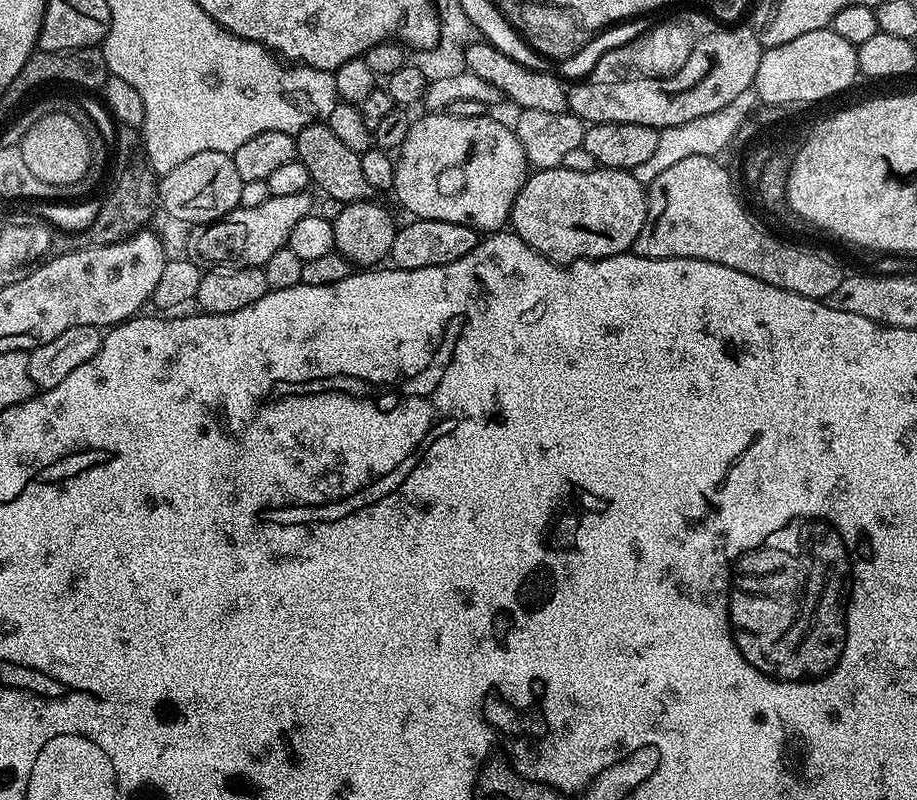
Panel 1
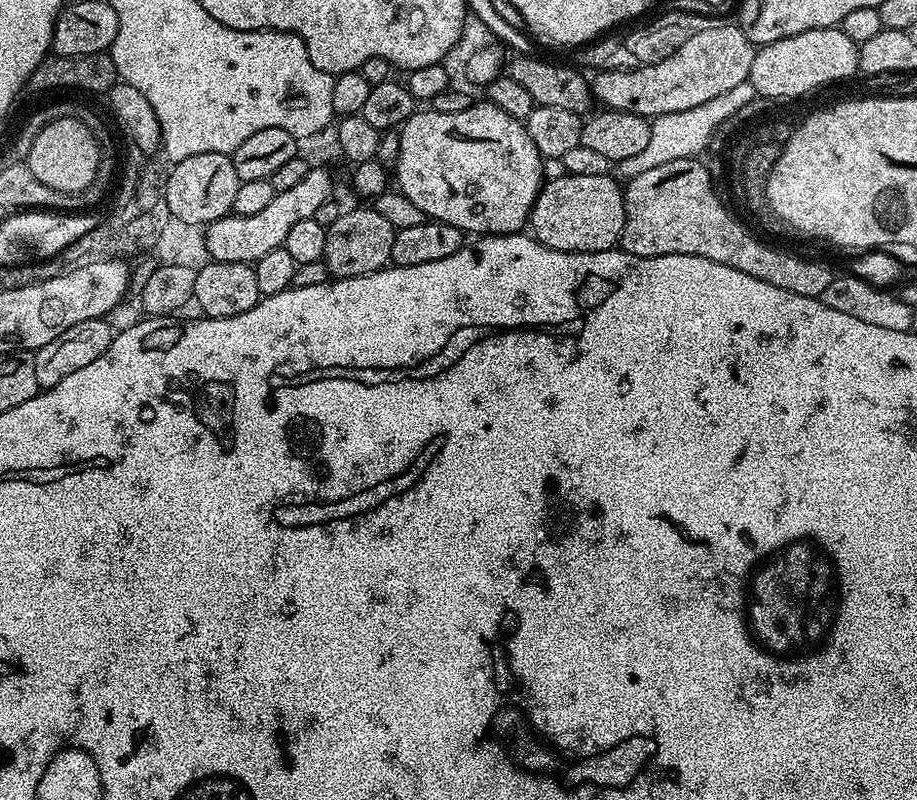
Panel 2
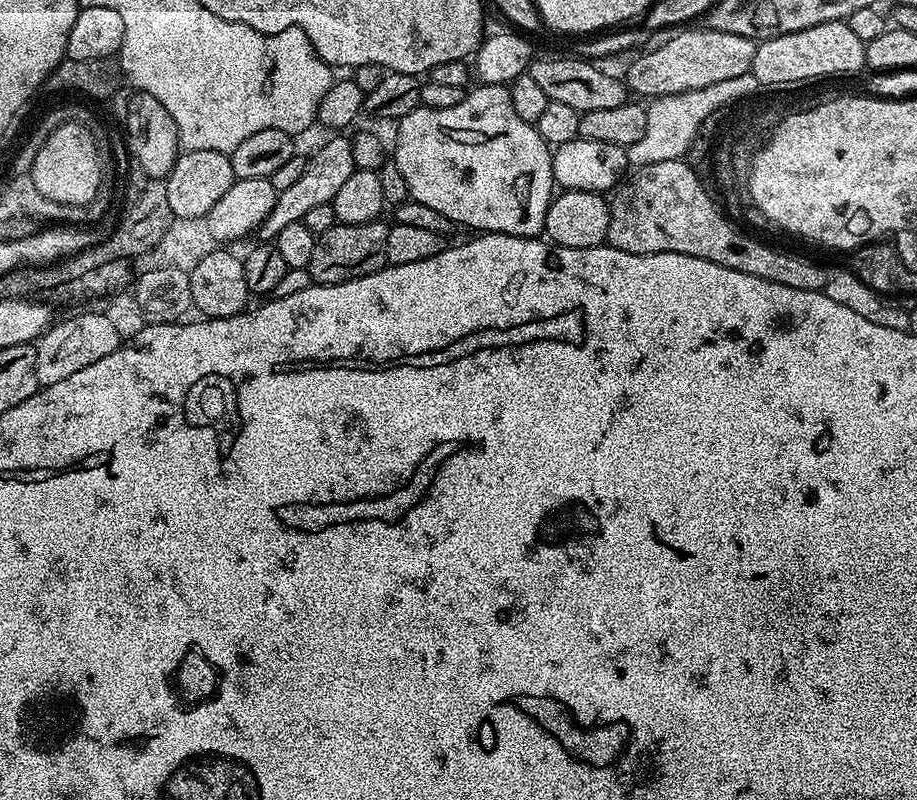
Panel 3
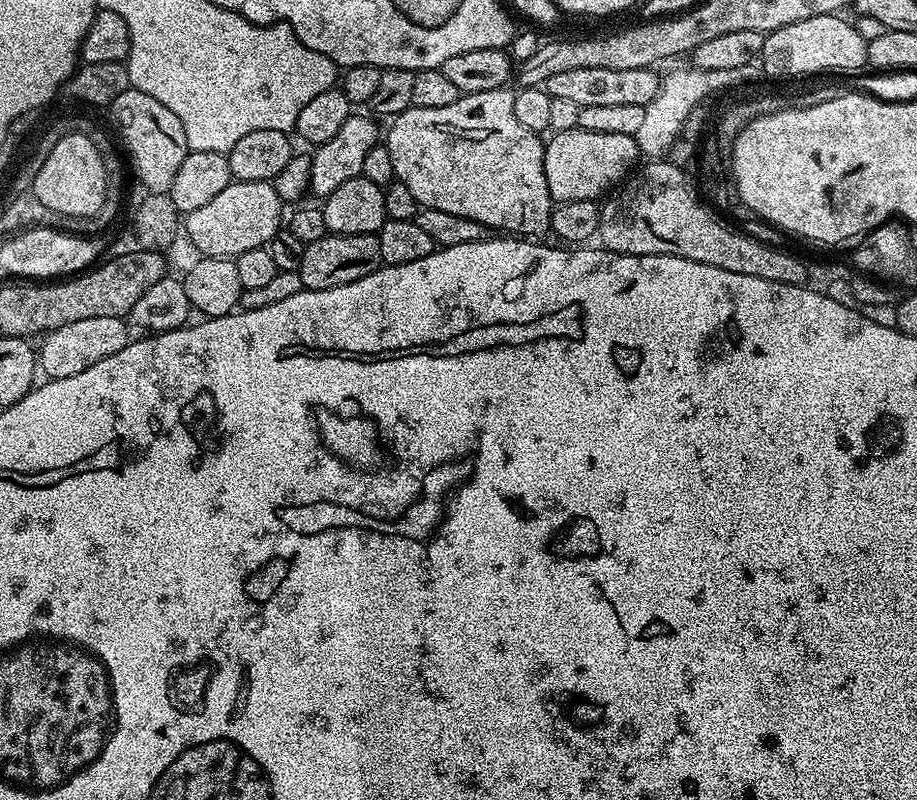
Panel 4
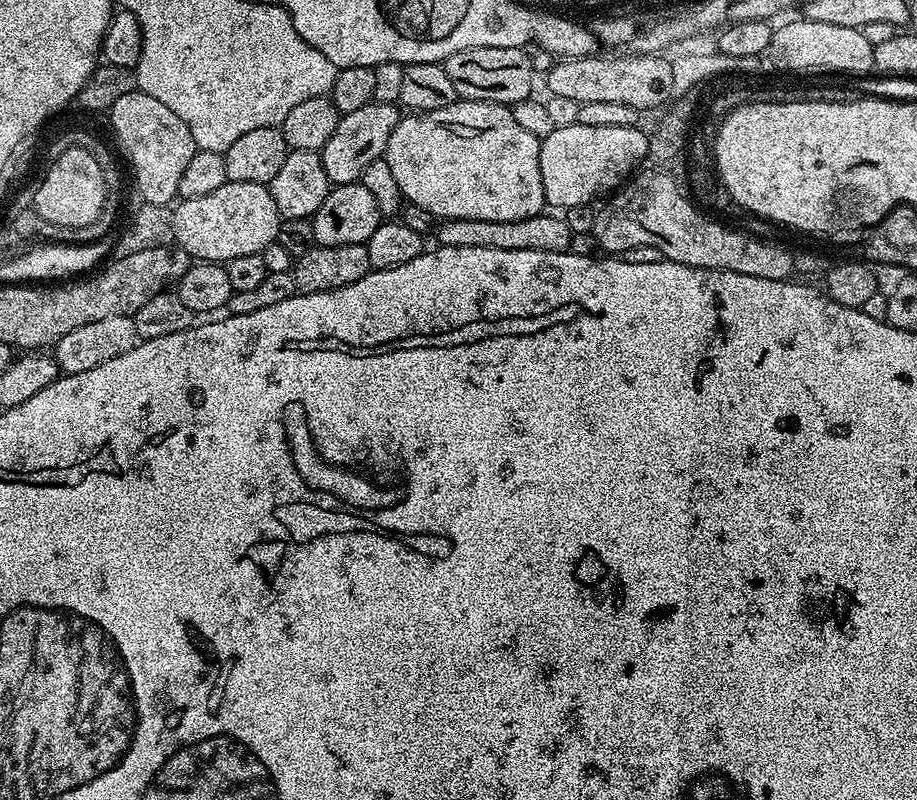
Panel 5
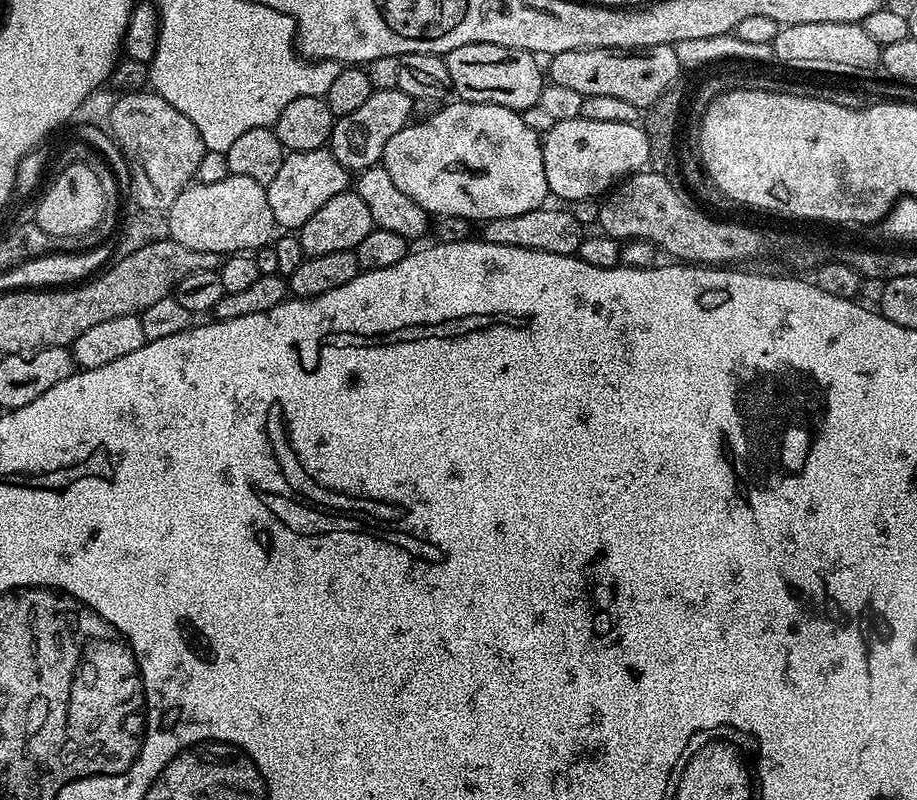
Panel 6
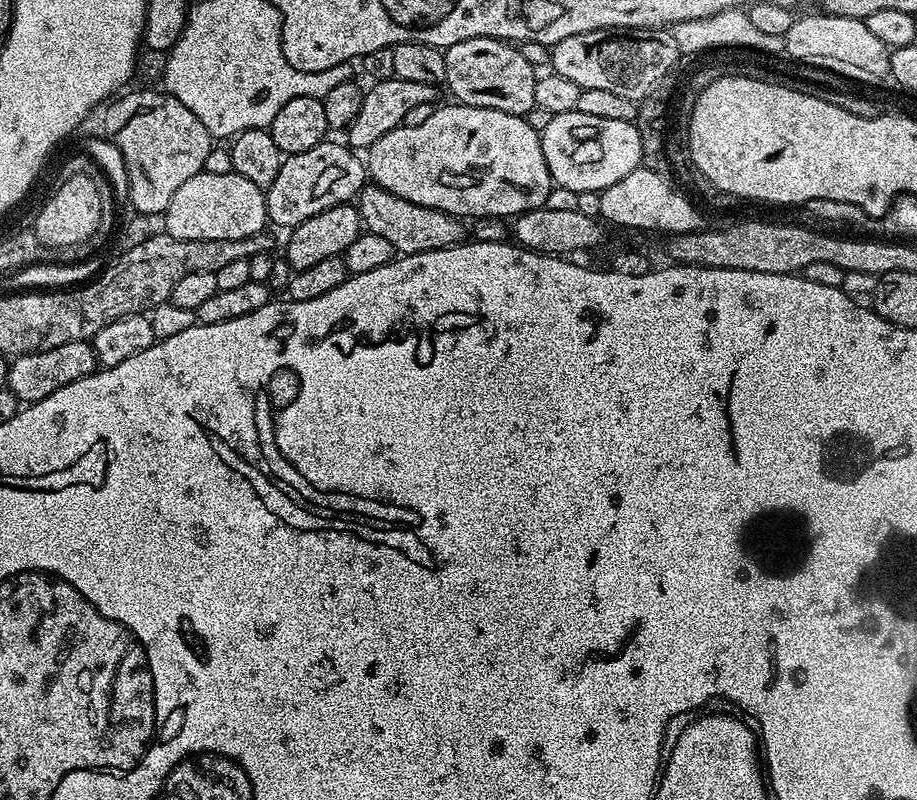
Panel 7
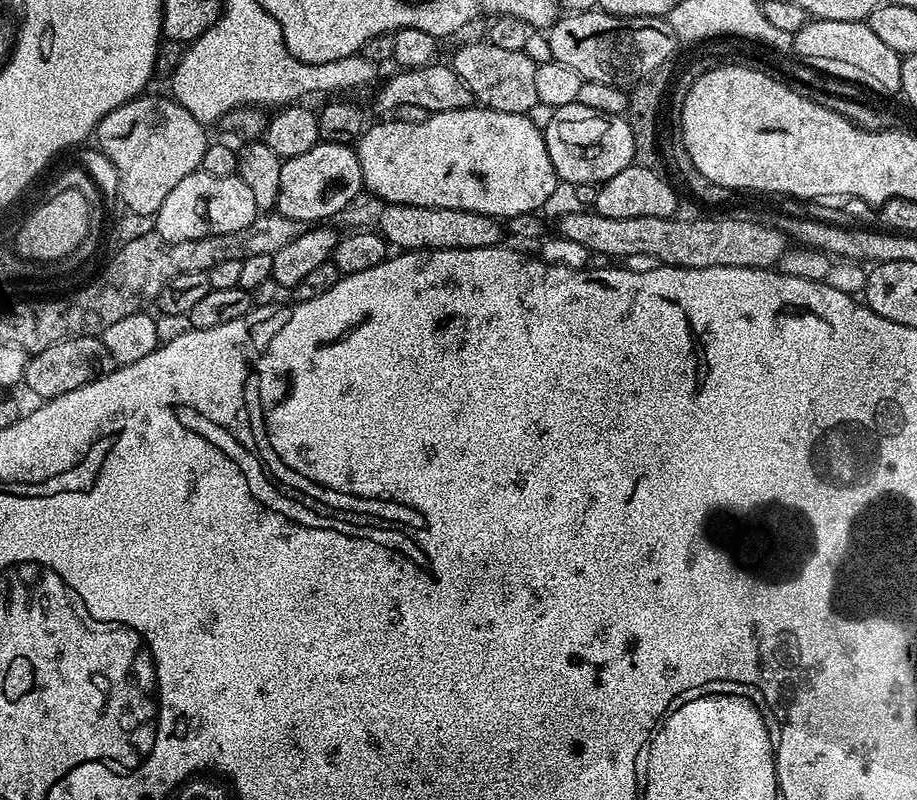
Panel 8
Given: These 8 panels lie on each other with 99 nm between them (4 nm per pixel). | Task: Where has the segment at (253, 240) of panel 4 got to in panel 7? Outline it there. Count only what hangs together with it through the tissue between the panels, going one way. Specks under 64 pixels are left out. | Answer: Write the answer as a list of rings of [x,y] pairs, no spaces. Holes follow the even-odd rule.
[[[203,171],[194,174],[194,178],[178,186],[178,194],[170,198],[170,206],[163,212],[167,235],[183,240],[221,240],[222,238],[250,238],[265,231],[264,224],[269,223],[268,202],[265,189],[254,186],[247,178],[237,172],[210,174]]]

